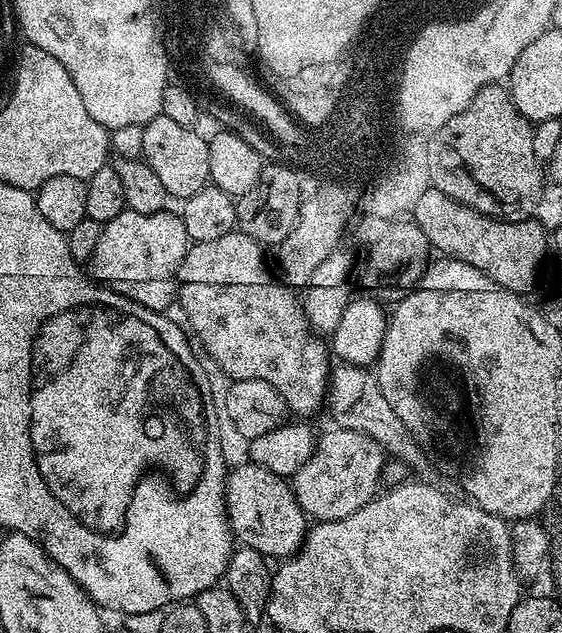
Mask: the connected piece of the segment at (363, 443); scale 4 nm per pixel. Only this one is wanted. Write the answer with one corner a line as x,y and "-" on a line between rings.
332,429
318,437
313,455
291,479
293,494
301,510
317,522
343,520
343,516
359,512
359,508
378,497
377,486
382,485
382,474
387,461
385,451
378,442
371,440
371,436
363,436
363,432

